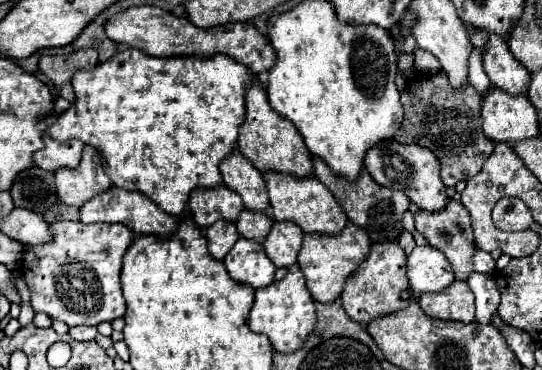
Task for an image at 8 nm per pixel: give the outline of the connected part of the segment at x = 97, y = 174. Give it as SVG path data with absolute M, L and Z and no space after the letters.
M84 146L78 168L60 168L54 172L58 200L68 206L82 206L94 194L110 188L110 180L102 170L102 158L92 146Z

